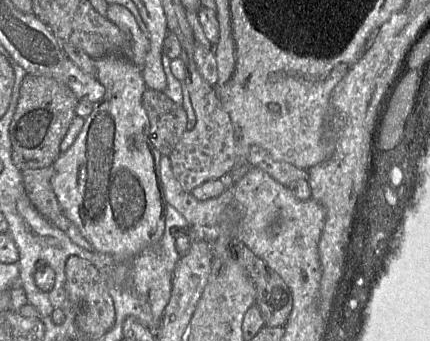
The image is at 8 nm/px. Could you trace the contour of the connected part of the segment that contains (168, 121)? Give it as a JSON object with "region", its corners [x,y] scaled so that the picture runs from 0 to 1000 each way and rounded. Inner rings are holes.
{"region":[[[340,258],[330,305],[347,349],[349,411],[379,457],[398,452],[435,381],[435,334],[381,267]]]}

